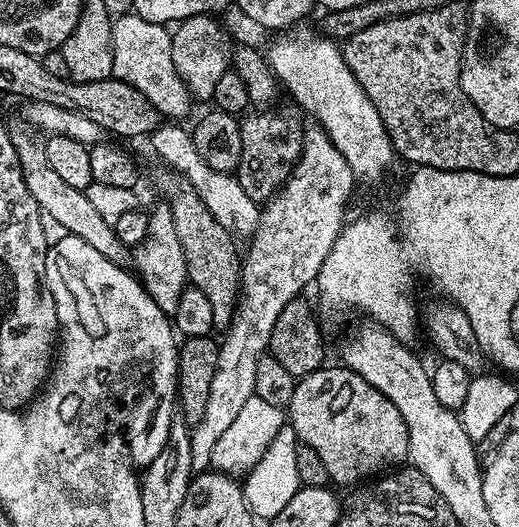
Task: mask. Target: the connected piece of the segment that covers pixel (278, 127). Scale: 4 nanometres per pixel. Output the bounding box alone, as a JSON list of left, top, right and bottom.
[235,106,302,205]

